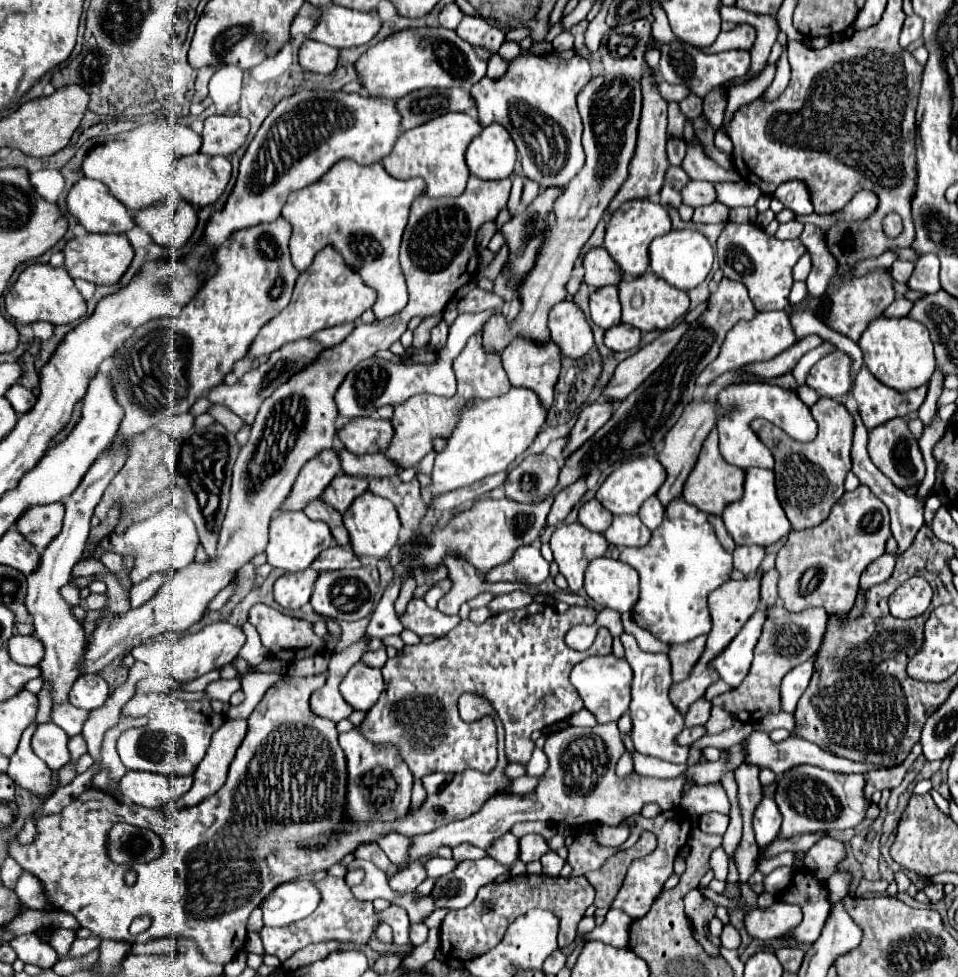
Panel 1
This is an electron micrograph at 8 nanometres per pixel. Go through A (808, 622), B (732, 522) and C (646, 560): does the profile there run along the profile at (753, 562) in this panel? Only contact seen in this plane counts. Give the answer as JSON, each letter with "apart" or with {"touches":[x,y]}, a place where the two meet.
{"A":"apart","B":{"touches":[750,545]},"C":{"touches":[732,560]}}

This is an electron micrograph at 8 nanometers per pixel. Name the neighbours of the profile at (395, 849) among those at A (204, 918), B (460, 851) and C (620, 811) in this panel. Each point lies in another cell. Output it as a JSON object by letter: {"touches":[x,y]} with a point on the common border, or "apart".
{"A":{"touches":[392,833]},"B":"apart","C":{"touches":[410,849]}}

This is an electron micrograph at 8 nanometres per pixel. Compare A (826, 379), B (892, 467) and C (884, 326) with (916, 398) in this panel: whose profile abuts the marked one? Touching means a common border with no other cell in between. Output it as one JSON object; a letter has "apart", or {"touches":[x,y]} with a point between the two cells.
{"A":{"touches":[852,383]},"B":{"touches":[888,420]},"C":{"touches":[891,386]}}

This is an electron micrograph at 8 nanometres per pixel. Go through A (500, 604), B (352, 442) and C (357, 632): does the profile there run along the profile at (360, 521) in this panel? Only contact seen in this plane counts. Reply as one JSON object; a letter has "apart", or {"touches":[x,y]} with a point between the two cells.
{"A":"apart","B":"apart","C":"apart"}

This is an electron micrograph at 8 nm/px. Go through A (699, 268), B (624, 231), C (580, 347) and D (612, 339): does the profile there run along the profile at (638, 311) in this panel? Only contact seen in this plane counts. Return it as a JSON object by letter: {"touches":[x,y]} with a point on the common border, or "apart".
{"A":{"touches":[666,280]},"B":{"touches":[637,276]},"C":"apart","D":{"touches":[632,326]}}

